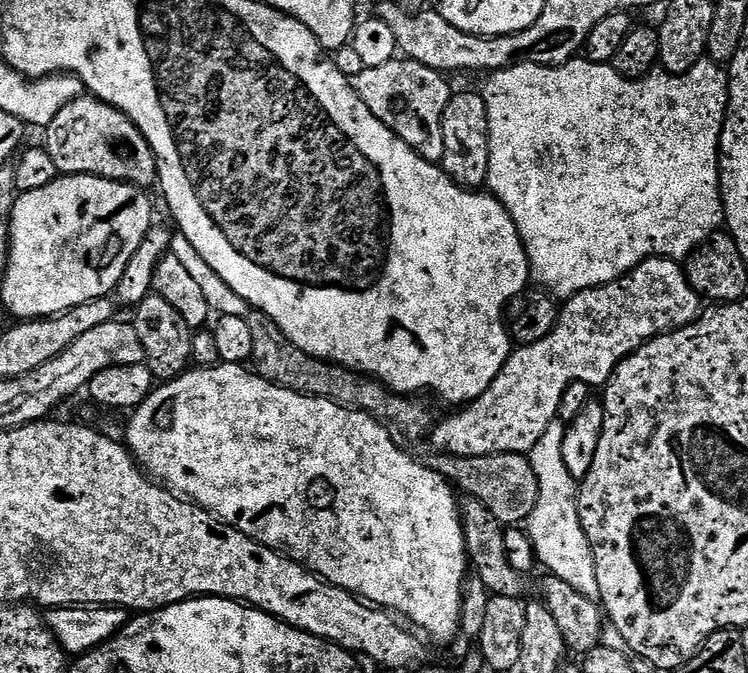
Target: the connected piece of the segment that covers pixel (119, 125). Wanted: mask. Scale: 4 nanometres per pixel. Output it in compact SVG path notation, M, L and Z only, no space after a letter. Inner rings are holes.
M84 94L70 101L47 126L48 156L57 173L65 176L101 176L137 186L156 184L156 159L146 138L126 114Z

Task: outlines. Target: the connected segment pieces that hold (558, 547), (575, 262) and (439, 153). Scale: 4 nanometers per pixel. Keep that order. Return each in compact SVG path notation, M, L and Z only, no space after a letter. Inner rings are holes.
M547 435L540 438L528 454L528 467L538 480L539 496L536 506L526 521L526 528L537 558L552 570L556 570L562 558L582 558L591 553L581 518L578 514L579 481L571 476L558 448L548 450Z
M573 58L566 64L534 64L521 62L505 68L502 72L493 72L482 88L482 95L488 111L488 148L489 164L486 188L495 196L514 222L524 243L528 255L528 267L533 281L536 280L553 297L572 297L582 290L598 287L600 284L612 283L636 268L643 260L655 257L657 252L664 252L669 259L684 262L696 251L700 244L721 231L725 223L724 208L652 208L656 204L656 184L652 184L652 176L656 172L636 172L636 79L628 79L618 72L615 66L607 69L602 64L592 64L587 58ZM600 156L608 160L608 168L612 168L612 180L608 180L608 172L600 172Z
M397 58L382 66L364 68L354 76L354 87L362 102L384 123L402 142L406 142L420 157L431 164L440 164L444 159L443 112L450 99L448 84L441 73L422 66L416 60Z

